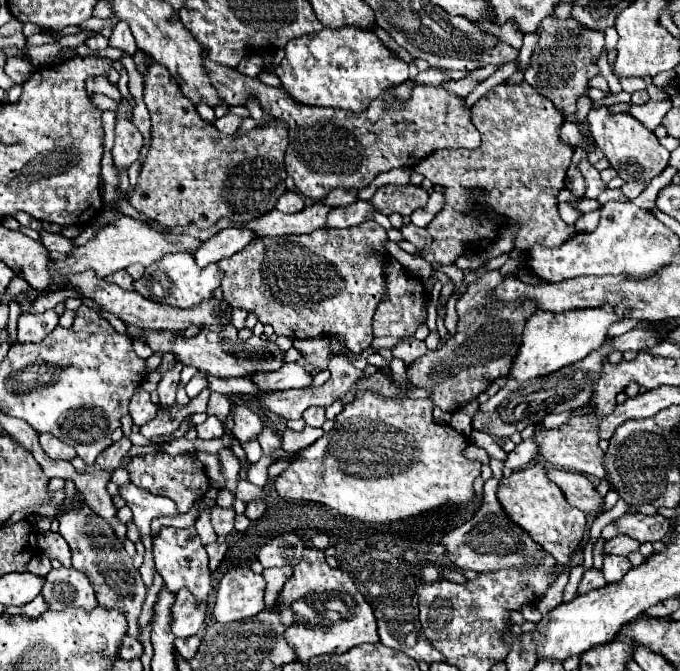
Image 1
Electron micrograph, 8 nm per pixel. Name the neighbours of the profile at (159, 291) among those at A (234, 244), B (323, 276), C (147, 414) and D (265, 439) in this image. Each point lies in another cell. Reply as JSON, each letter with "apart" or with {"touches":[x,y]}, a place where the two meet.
{"A":{"touches":[202,266]},"B":{"touches":[223,274]},"C":"apart","D":"apart"}

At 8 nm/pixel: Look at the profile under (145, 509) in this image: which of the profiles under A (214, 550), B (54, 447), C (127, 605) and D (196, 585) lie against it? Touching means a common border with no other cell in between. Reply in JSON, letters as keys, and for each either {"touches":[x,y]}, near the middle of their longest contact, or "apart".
{"A":"apart","B":"apart","C":{"touches":[142,579]},"D":{"touches":[152,554]}}

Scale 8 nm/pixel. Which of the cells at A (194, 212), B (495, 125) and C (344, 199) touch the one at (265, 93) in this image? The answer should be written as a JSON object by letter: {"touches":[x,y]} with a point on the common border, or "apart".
{"A":{"touches":[288,142]},"B":{"touches":[457,147]},"C":{"touches":[340,187]}}

